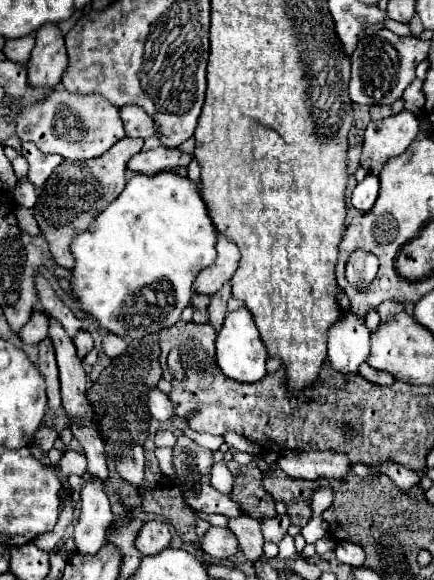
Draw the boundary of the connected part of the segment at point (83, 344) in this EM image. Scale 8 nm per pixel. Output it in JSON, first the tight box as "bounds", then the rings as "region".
{"bounds":[74,330,92,360],"region":[[[80,330],[78,334],[76,334],[76,338],[74,338],[74,346],[76,346],[76,350],[78,350],[78,356],[80,356],[80,360],[84,360],[84,356],[92,350],[92,338],[90,338],[90,332],[86,332],[86,330]]]}

